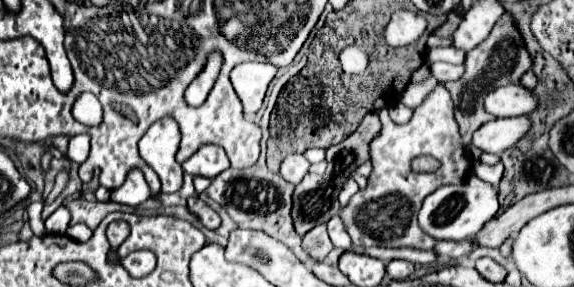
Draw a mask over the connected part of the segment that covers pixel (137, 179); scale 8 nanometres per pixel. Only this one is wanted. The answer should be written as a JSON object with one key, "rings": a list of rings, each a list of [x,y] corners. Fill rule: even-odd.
{"rings":[[[139,168],[129,170],[129,174],[125,178],[125,184],[111,192],[113,202],[127,204],[127,206],[139,206],[149,198],[151,198],[151,190],[149,190],[149,186],[143,178],[143,172]]]}

